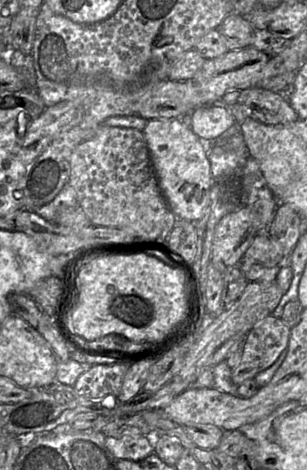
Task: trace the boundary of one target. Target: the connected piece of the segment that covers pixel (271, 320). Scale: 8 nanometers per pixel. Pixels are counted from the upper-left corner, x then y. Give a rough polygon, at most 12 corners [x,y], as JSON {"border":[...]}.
{"border":[[268,315],[245,338],[232,382],[269,368],[288,347],[291,328]]}

